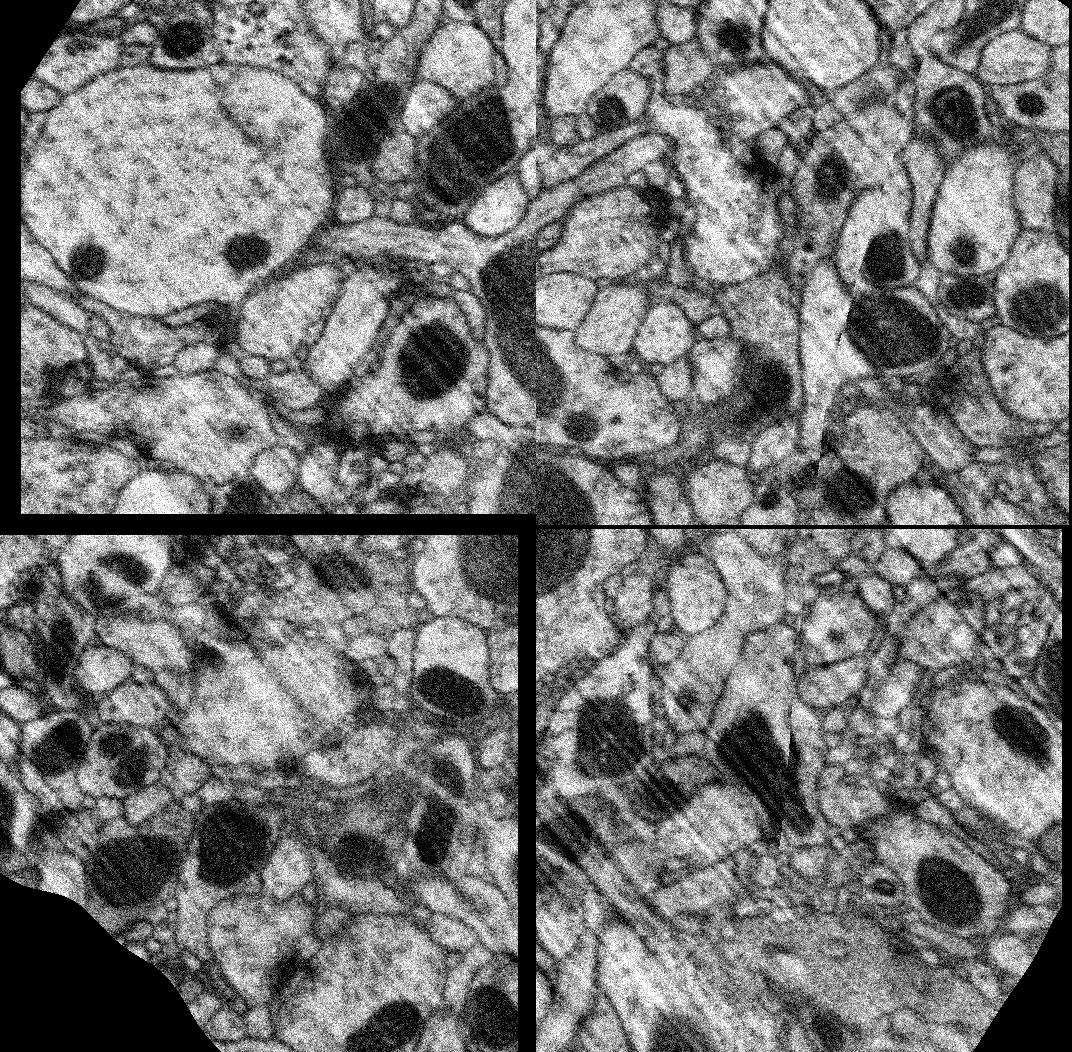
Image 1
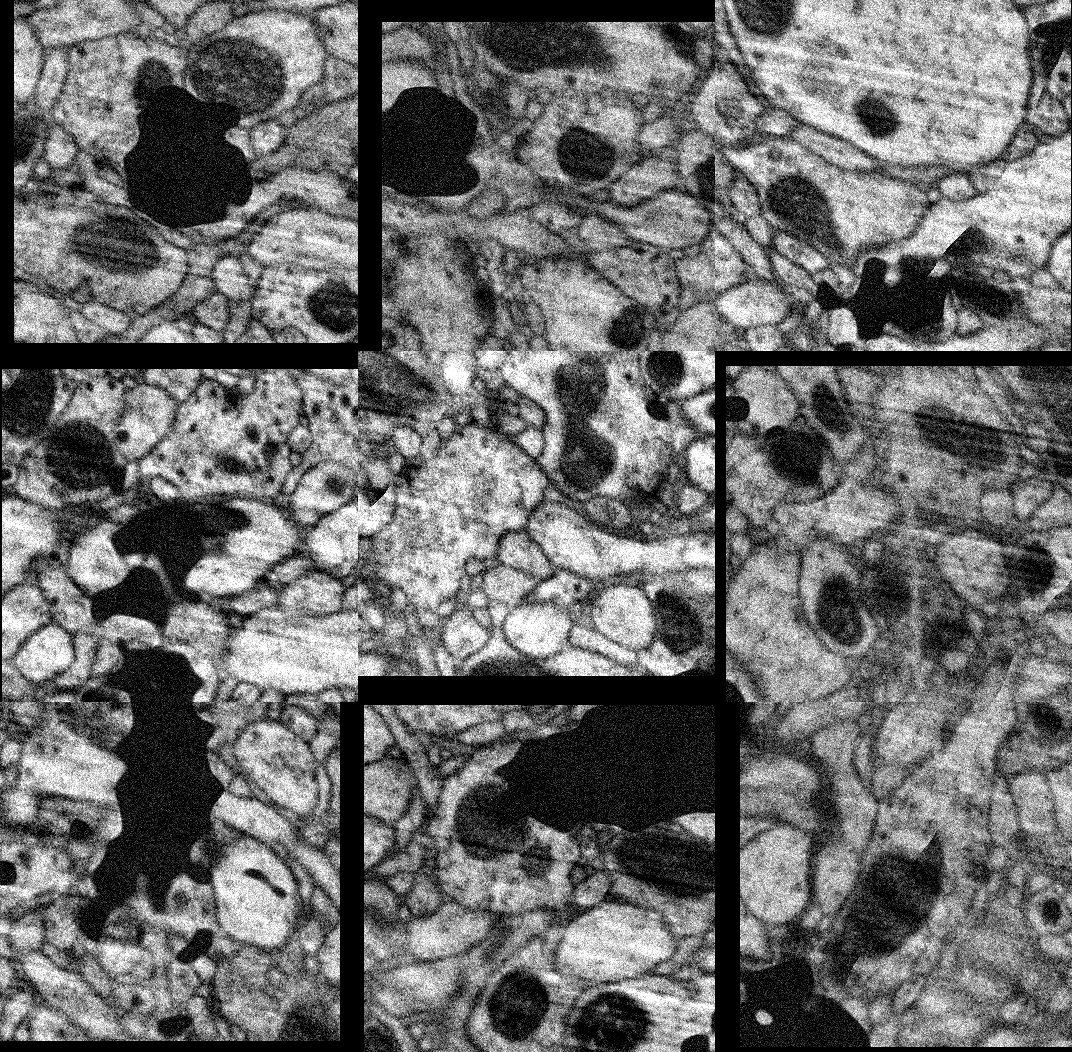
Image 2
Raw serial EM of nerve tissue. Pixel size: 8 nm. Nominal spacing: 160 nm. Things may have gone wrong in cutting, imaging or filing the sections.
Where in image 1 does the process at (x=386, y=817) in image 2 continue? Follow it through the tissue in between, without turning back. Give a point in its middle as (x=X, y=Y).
(x=618, y=312)

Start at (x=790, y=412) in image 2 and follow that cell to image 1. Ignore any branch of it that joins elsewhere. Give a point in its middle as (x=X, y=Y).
(x=149, y=802)

